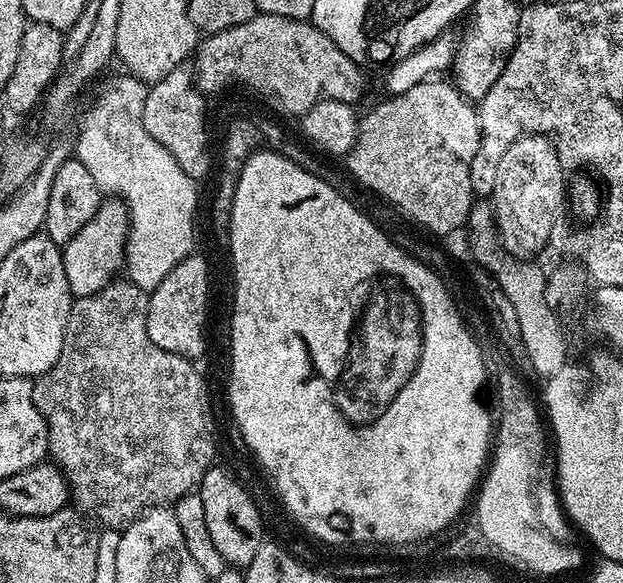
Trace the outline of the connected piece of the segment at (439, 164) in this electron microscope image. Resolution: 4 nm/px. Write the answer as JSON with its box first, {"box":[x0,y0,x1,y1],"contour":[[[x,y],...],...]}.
{"box":[345,80,481,234],"contour":[[[447,80],[413,84],[409,92],[384,97],[384,102],[377,103],[367,115],[359,118],[359,136],[345,155],[352,176],[361,185],[388,198],[397,209],[404,210],[413,221],[435,234],[451,234],[458,226],[466,227],[473,205],[469,172],[481,144],[476,103],[465,97],[455,84],[443,81]]]}

